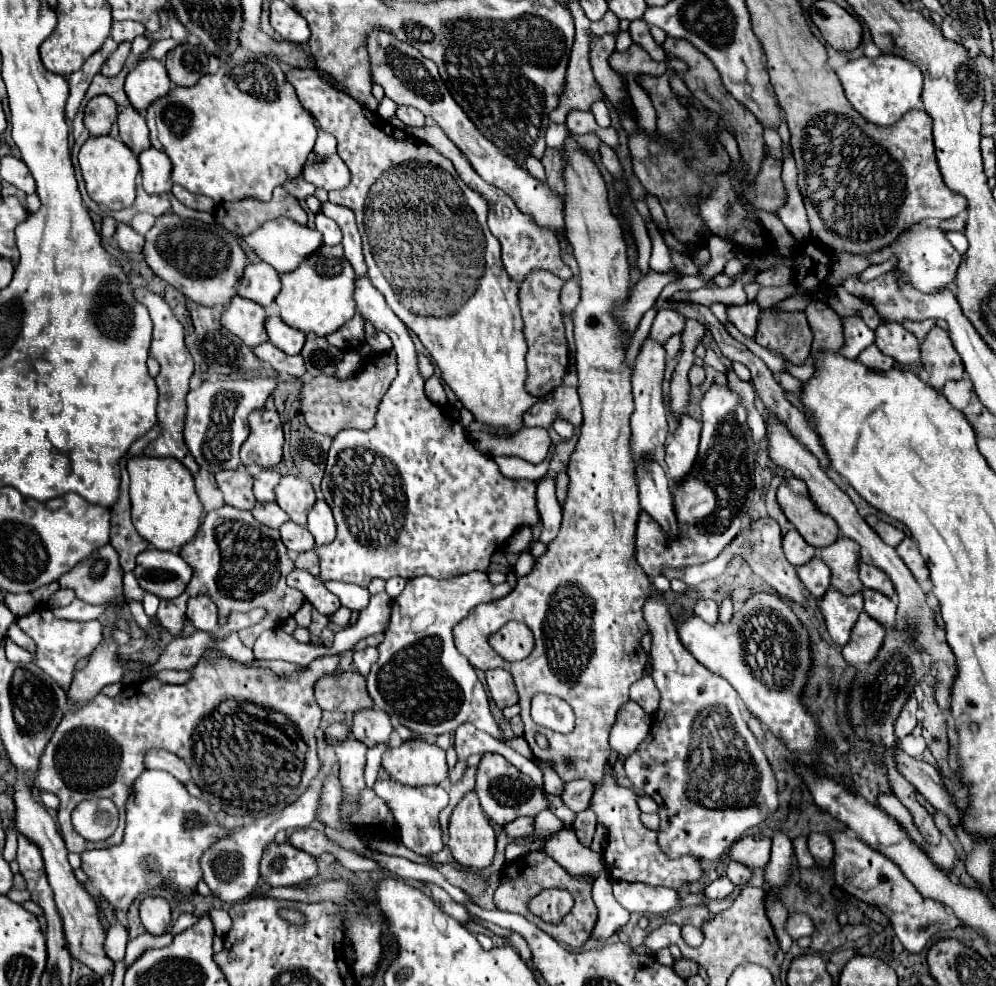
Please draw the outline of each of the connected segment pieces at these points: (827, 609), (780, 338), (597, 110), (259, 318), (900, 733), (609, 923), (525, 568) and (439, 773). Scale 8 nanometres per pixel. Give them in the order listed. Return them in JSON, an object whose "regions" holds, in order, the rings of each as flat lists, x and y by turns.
{"regions":[[[829,590,819,600,817,606,823,614,823,620,827,624,831,640,837,646,845,646,845,642,849,640,851,628,863,610,863,594,855,592,851,596,845,596,837,590]],[[761,312,755,342,781,352,789,362,803,364,811,354,813,334,805,312]],[[597,100,597,102,593,104,591,112,593,112,593,116,595,116,595,120,597,120,597,124,599,124,601,128,607,128,607,126,611,124,611,120,609,120,609,110,607,110,607,106,605,106,603,100]],[[235,296,221,316,221,324,229,332,245,340,245,344,251,348,269,340,265,332,265,320,267,320,265,308,261,308,253,300,245,300,243,296]],[[911,696,911,698,907,700,907,704,903,706,899,718,895,720,895,736,897,736,899,740,905,738,907,734,911,734,913,728,917,726,915,712,917,712,917,700,915,700,915,696]],[[601,872,593,882,593,902,599,910,599,918,591,932,591,940,603,942,613,936,617,926,627,924,629,912,621,904,617,904,617,900,613,898,609,878,605,878,605,872]],[[523,552,515,564,515,576,521,578,525,574,529,574,533,570,533,564,535,564,535,558,529,554,529,552]],[[409,740,383,754,383,768,391,780,407,786,433,786,449,776,445,750,425,740]]]}

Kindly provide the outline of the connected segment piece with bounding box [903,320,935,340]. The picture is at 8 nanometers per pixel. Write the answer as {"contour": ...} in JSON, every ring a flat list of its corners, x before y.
{"contour":[[923,320,923,322,903,322,903,326,909,330,909,332,913,332,913,336,917,338,917,340,923,340,925,338,925,334,935,326,935,320]]}

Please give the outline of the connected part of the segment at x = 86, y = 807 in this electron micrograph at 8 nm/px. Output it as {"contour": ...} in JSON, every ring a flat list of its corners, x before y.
{"contour":[[85,800,73,810,73,826,87,840,105,840,117,828,117,808,111,800]]}

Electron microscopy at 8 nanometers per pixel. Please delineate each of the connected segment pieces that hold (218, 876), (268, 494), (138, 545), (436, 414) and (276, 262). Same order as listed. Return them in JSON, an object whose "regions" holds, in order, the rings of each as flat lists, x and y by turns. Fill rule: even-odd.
{"regions":[[[309,786,305,796,301,796,301,800,295,800,293,804,289,804,289,808,283,808,281,812,269,814,265,818,253,820,251,824,243,826,239,832,231,834,225,840,215,842,203,856,201,856,201,870,203,870,203,878,207,882,207,886,213,890,213,894,219,900,243,900,247,896,253,894,253,888,257,886,259,880,259,860,263,850,273,842,275,834,279,830,287,830,287,828,307,828,315,822,317,816,317,800,321,800,321,788,319,786]],[[255,470,253,472,253,492,255,492,255,498,259,502,273,502,275,500,275,486,279,484,281,480,281,474,275,472,275,470]],[[123,476,121,496,117,504,111,508,111,544,119,554,121,568,125,572,135,568,135,558,149,546,145,538,137,534,131,524,131,502,129,502,129,480]],[[361,276,361,280,355,278,353,296,361,316,393,340,393,350,399,360,399,374,379,404,375,426,369,430,341,430,329,448,321,490,325,502,333,510,337,538,327,546,315,548,321,566,321,580,353,582,367,588,373,578,389,580,393,576,401,576,411,580,431,576,437,580,449,580,471,570,487,572,489,558,495,550,505,546,507,538,511,538,517,528,533,528,539,522,535,482,511,480,503,476,491,456,475,450,463,426,453,418,447,420,441,408,425,396,425,380,417,374,417,352,409,330,387,308,385,298,377,292,377,288,373,288,367,276]],[[277,218,277,220,263,224,257,232,247,236,245,242,255,250,255,254,263,262,271,264,279,274,285,274,285,272,293,272,293,268,297,268,297,264,301,264,301,260,305,260,305,256,313,254,323,244,323,236,321,236,321,232,301,226,289,218]]]}

